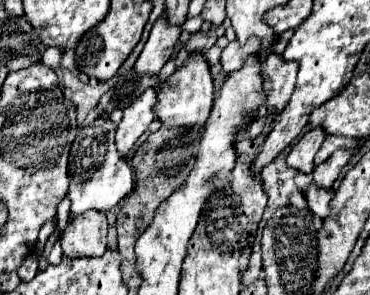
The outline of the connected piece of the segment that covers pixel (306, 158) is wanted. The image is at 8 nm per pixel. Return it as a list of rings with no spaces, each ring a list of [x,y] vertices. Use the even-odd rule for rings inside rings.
[[[312,128],[310,132],[306,132],[290,150],[288,166],[304,174],[310,174],[314,170],[314,156],[320,150],[324,138],[326,138],[326,132],[322,128]]]

